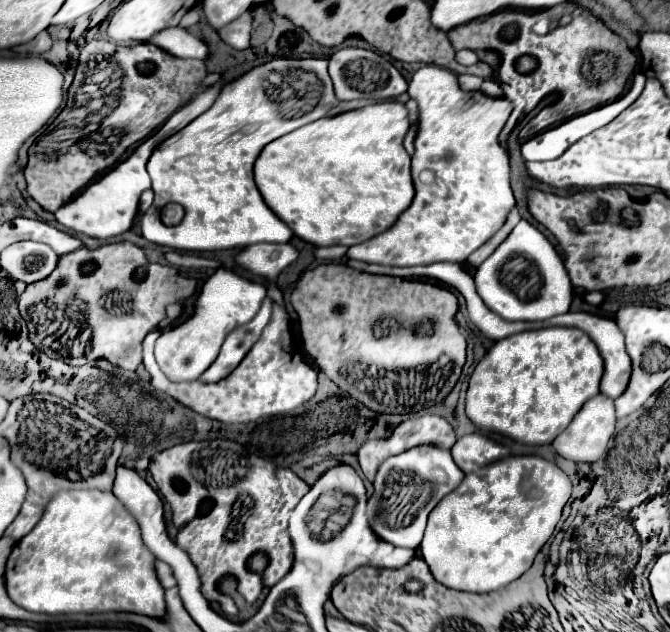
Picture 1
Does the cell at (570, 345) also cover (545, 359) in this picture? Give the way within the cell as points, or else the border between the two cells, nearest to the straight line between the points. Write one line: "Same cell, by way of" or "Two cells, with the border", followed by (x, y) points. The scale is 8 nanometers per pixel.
Same cell, by way of (559, 353)

